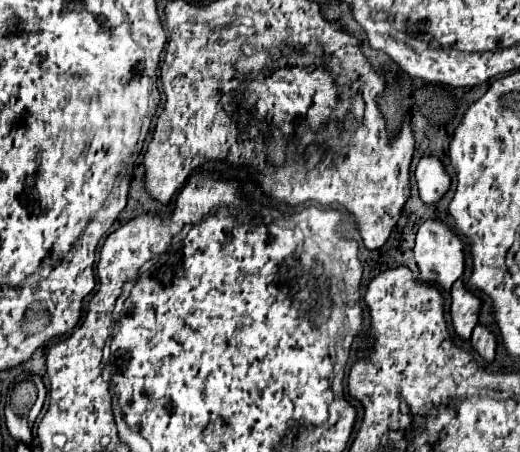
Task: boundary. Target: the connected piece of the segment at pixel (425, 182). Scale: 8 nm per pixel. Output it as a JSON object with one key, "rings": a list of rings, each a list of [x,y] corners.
{"rings":[[[426,155],[416,167],[418,193],[424,203],[436,203],[450,187],[450,177],[438,157]]]}

